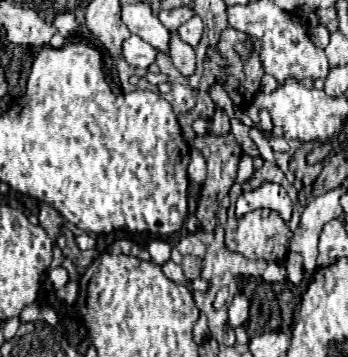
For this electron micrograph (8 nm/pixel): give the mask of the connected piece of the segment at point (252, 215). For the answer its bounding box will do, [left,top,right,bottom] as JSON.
[225,182,292,260]

